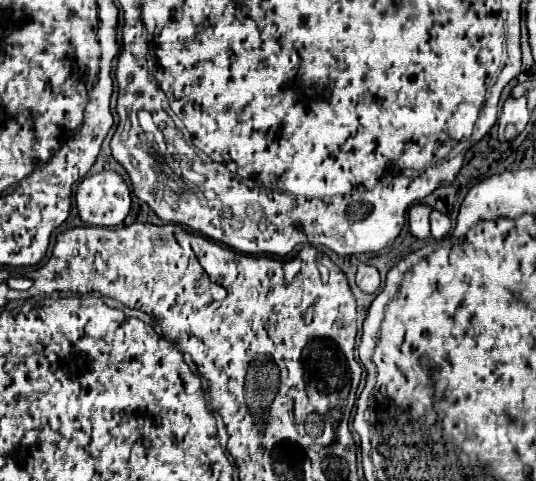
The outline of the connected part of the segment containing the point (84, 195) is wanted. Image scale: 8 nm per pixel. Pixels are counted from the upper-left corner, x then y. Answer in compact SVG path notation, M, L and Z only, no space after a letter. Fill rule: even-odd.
M116 171L84 177L76 189L76 207L86 225L114 227L130 211L130 189Z

